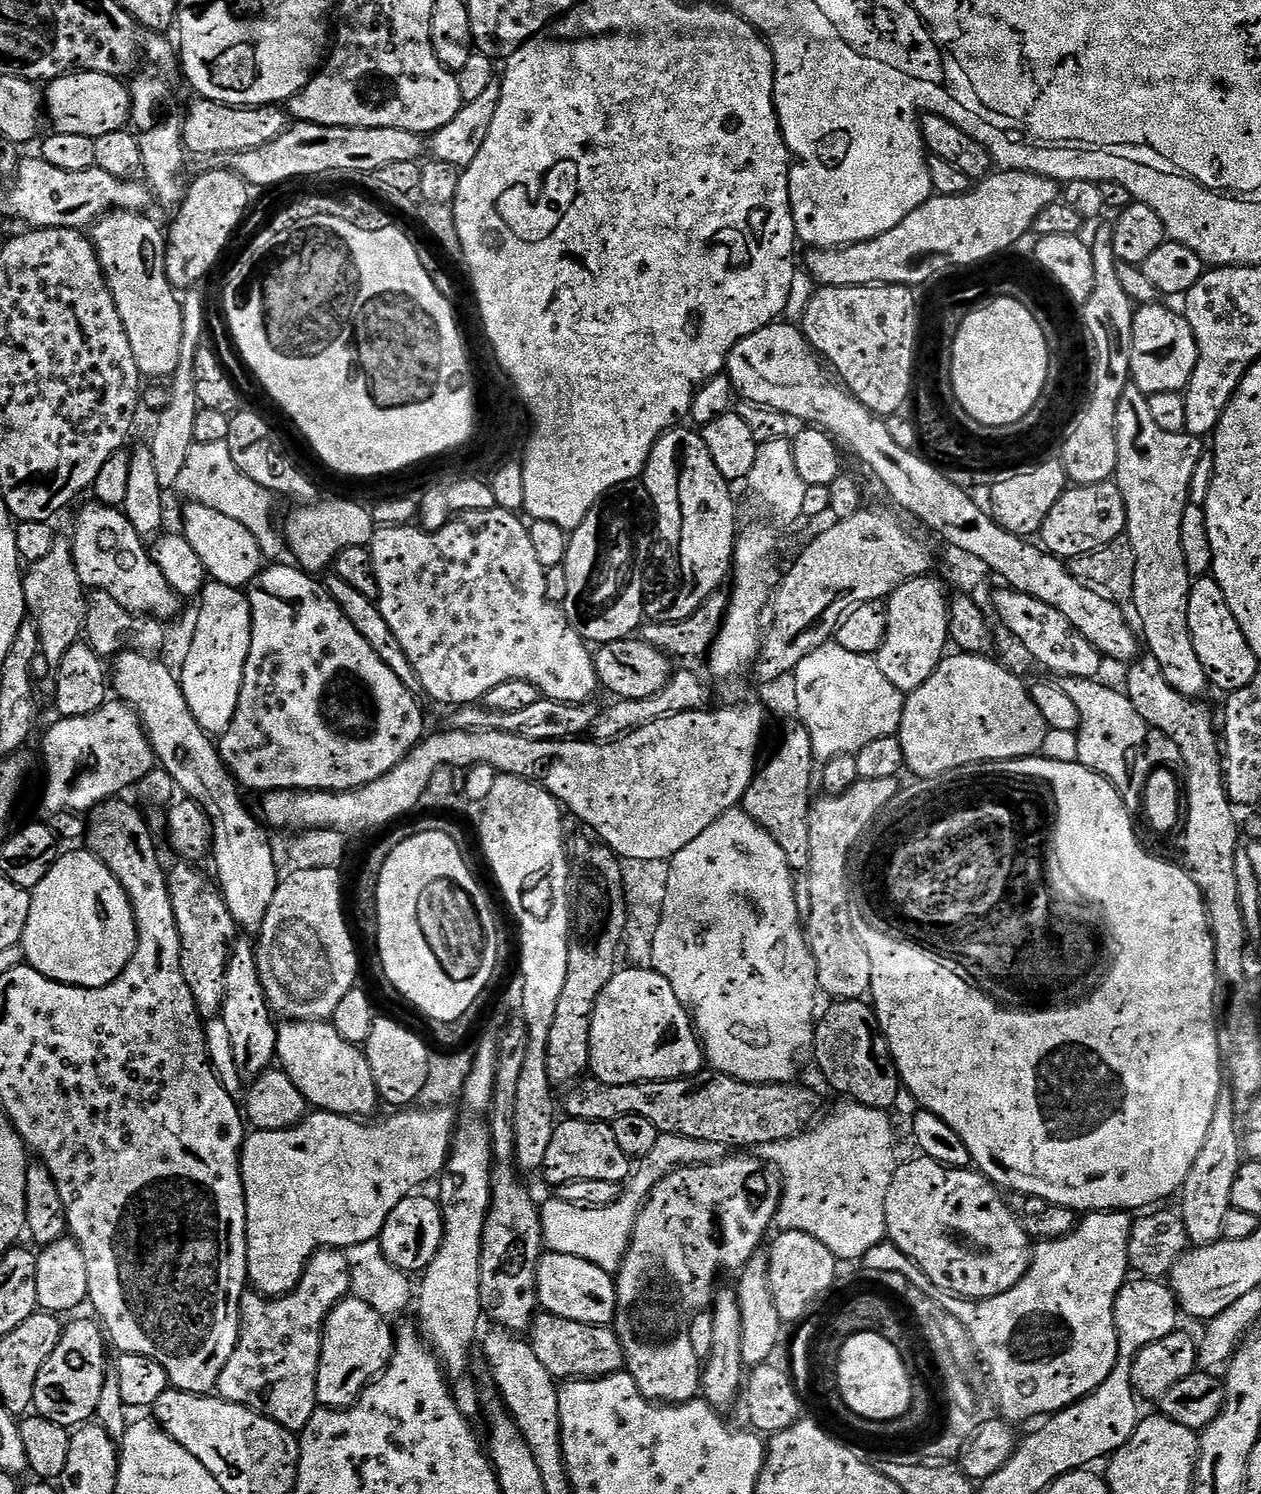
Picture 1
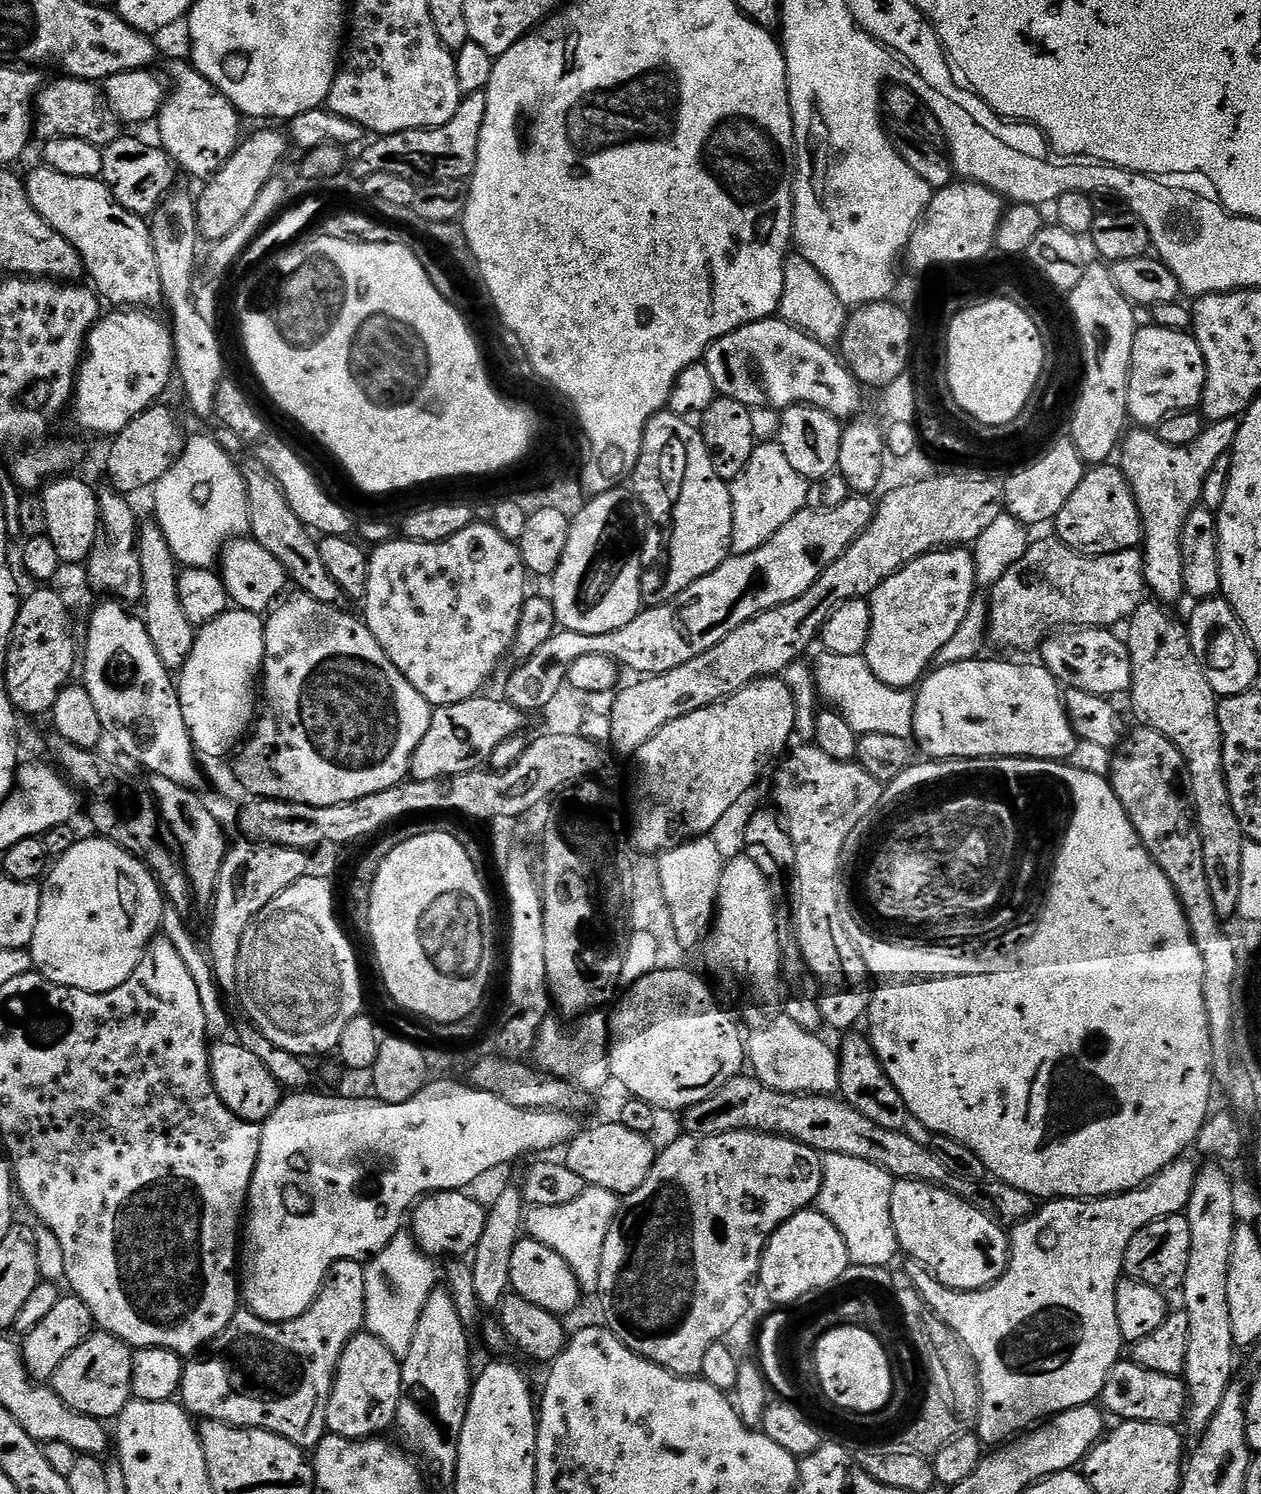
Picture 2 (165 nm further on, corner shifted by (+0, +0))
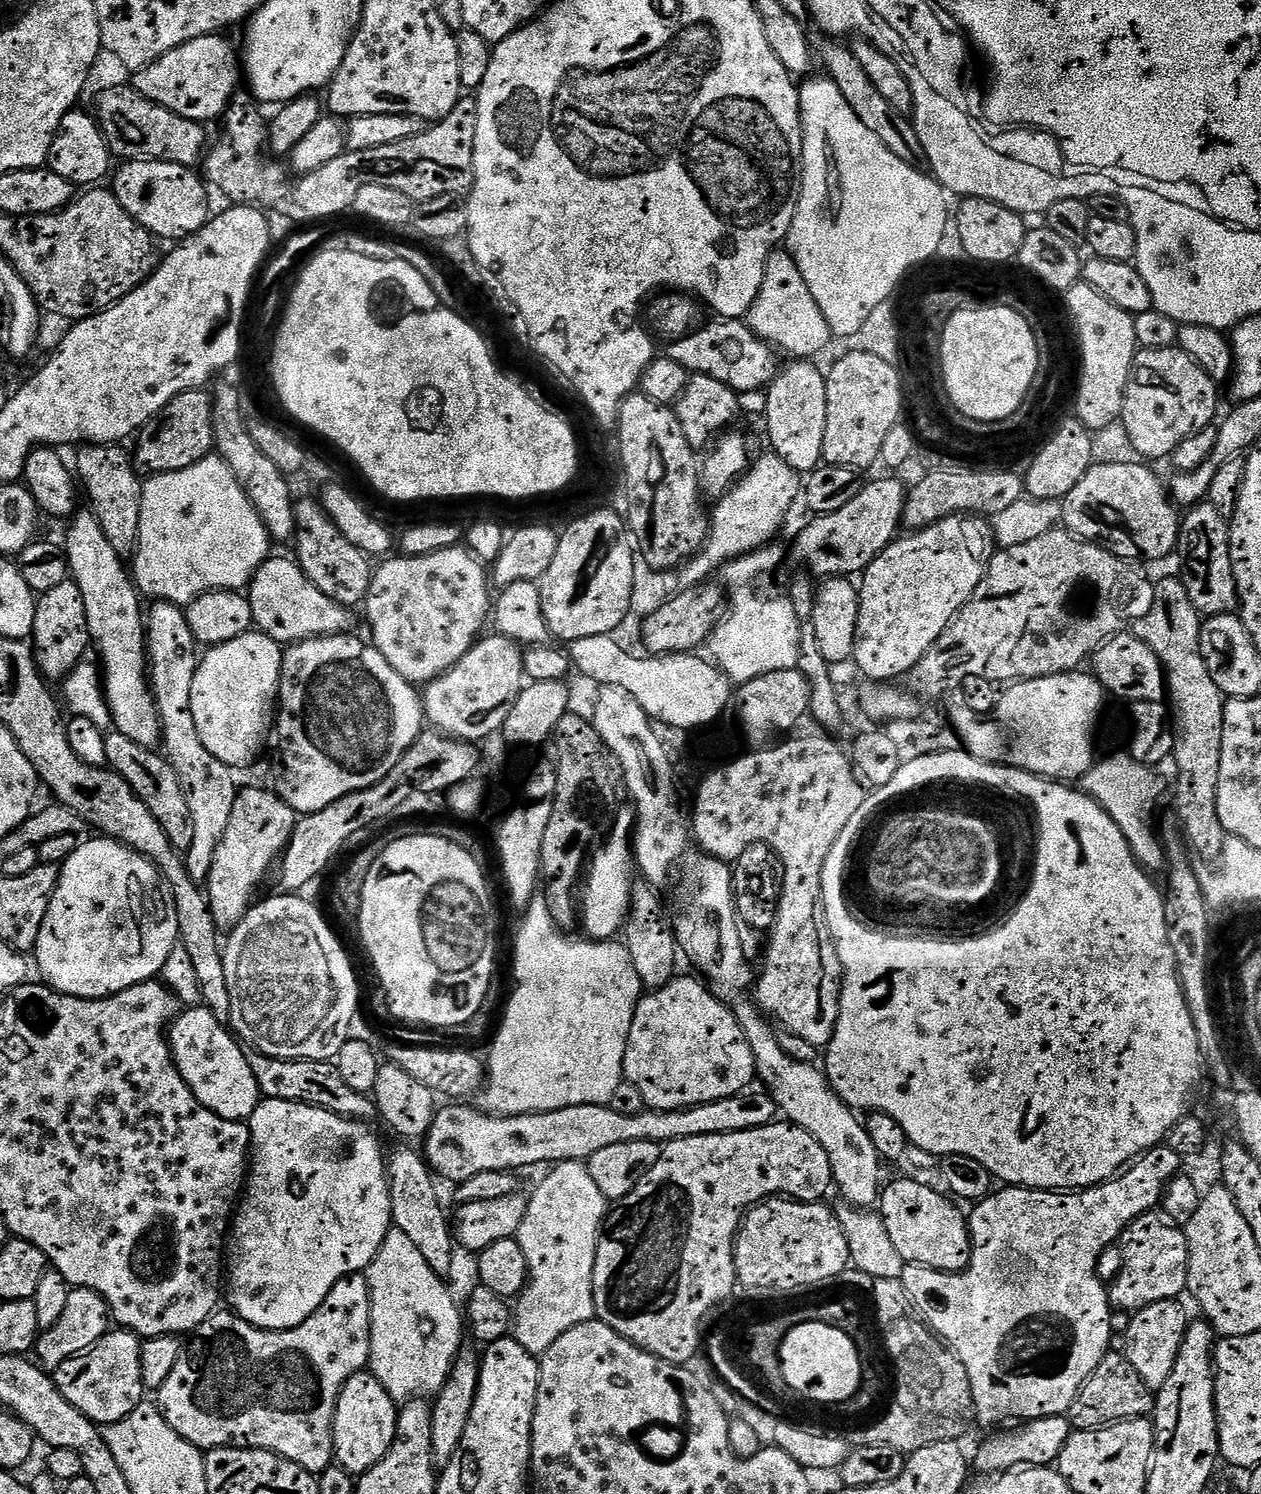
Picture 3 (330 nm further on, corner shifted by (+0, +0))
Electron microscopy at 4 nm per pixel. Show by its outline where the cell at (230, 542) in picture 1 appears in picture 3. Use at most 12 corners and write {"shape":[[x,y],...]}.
{"shape":[[273,555],[246,589],[282,646],[349,631],[353,613]]}

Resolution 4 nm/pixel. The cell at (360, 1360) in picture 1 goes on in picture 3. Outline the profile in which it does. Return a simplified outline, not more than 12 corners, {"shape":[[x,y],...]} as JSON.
{"shape":[[371,1370],[334,1410],[335,1463],[356,1478],[386,1458],[397,1401]]}

